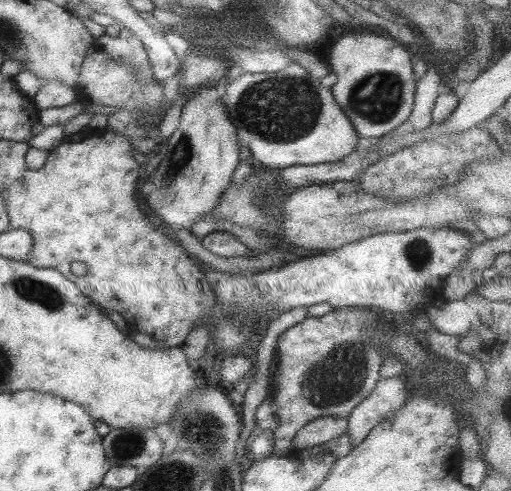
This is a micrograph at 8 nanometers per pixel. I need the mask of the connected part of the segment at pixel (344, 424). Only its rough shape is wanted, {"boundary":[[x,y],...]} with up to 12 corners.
{"boundary":[[325,416],[304,425],[294,452],[324,444],[348,428],[348,418]]}

